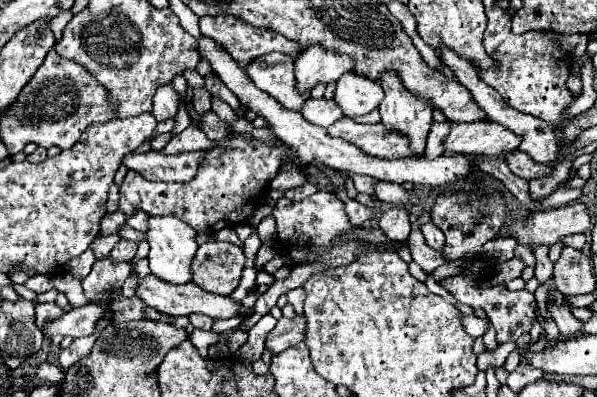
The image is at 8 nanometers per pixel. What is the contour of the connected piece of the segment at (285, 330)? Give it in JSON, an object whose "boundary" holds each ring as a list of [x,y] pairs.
{"boundary":[[[282,317],[276,323],[276,327],[268,333],[266,349],[270,349],[274,355],[282,353],[290,345],[304,341],[304,333],[306,333],[306,319],[304,317],[294,317],[294,319]]]}

